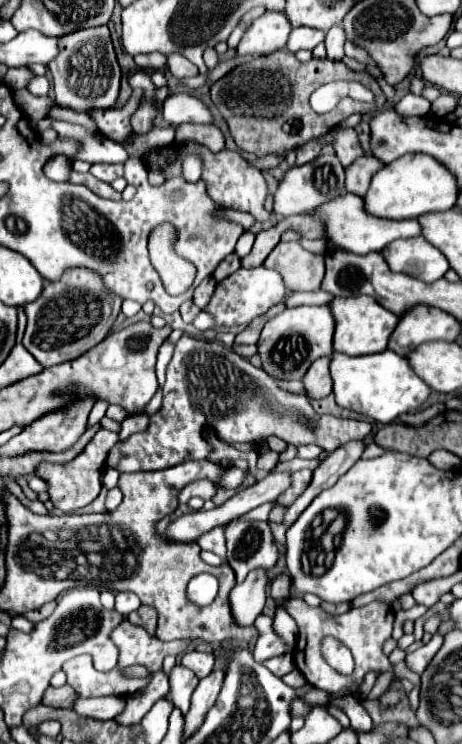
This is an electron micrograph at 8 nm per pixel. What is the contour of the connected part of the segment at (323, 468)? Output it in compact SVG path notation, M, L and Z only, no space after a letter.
M348 442L348 444L340 446L340 448L336 448L336 450L314 470L310 486L296 498L296 502L294 502L292 506L288 506L282 524L284 524L286 528L290 528L290 526L298 520L298 516L310 506L310 502L312 502L322 490L334 486L336 480L338 480L342 474L346 474L346 472L354 466L354 462L362 456L362 452L364 452L364 442Z

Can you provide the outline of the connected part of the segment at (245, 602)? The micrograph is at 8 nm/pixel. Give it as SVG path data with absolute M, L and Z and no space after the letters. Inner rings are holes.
M256 570L246 576L242 584L236 584L230 592L232 618L240 626L252 626L266 602L266 572Z

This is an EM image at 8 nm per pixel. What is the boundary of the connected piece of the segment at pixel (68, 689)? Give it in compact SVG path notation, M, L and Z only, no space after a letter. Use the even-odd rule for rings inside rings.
M64 684L60 688L48 688L44 694L44 704L54 706L54 708L72 708L72 704L78 700L76 690L70 684Z

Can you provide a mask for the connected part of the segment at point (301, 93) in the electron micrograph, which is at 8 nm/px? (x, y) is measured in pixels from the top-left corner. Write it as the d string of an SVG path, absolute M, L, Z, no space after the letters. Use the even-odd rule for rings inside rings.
M278 50L270 56L254 58L246 64L236 66L232 72L228 72L212 86L210 98L214 108L226 120L238 148L252 152L256 156L266 156L272 152L276 154L290 150L332 130L332 126L336 124L334 118L326 114L316 114L310 108L308 98L318 86L334 80L360 82L372 90L378 106L386 104L384 92L380 90L376 78L368 70L354 72L344 62L316 58L312 58L310 62L300 62L292 52L286 50Z

